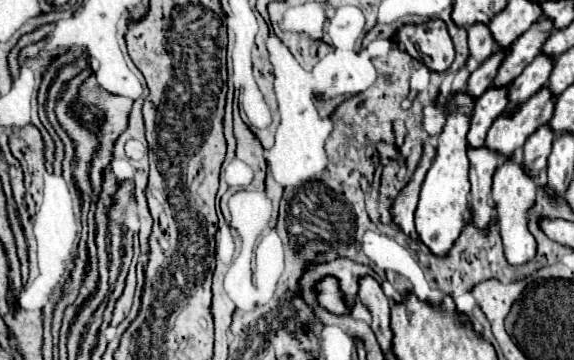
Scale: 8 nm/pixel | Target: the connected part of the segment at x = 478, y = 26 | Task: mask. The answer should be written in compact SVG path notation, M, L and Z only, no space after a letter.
M475 23L475 27L469 27L467 33L469 33L471 57L483 63L495 51L495 39L491 39L491 31L487 31L485 23Z

